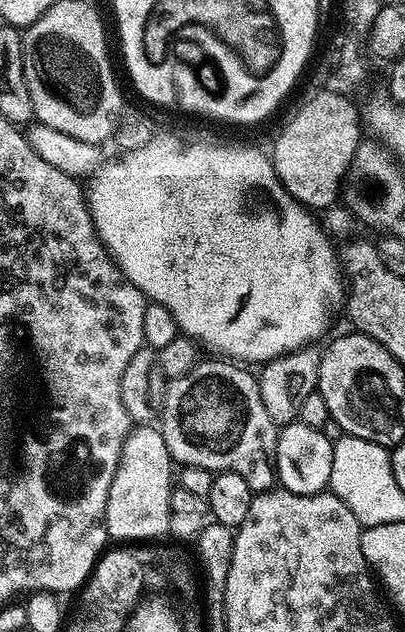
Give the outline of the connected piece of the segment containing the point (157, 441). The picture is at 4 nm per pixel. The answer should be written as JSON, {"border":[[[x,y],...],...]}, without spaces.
{"border":[[[151,425],[135,426],[121,451],[116,475],[109,487],[105,509],[106,534],[120,543],[156,541],[167,533],[174,521],[171,495],[174,490],[174,460],[159,428]]]}

